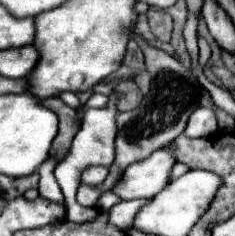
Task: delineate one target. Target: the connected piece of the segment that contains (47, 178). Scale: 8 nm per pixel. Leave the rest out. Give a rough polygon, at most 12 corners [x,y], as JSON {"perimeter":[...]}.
{"perimeter":[[48,158],[40,174],[40,196],[64,204],[62,190],[54,178],[60,160]]}

